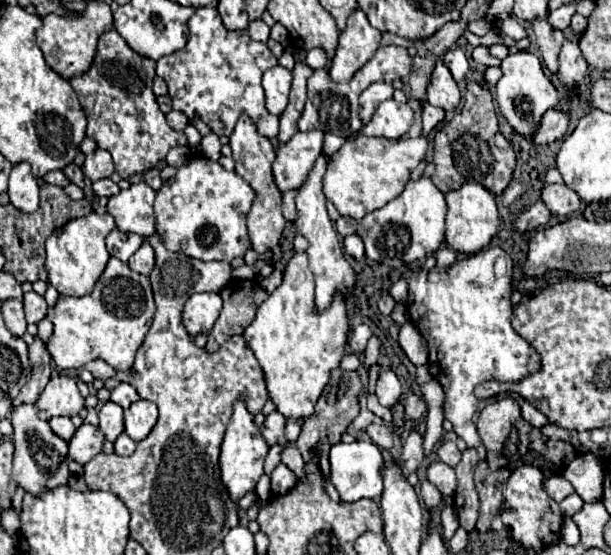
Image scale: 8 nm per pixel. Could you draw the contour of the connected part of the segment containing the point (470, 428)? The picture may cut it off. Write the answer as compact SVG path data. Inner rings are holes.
M488 247L472 257L466 257L456 261L452 267L437 268L429 271L421 270L420 273L412 273L407 279L408 283L408 317L412 325L420 331L424 337L428 351L430 351L430 375L440 381L444 387L446 399L444 399L444 417L452 423L454 433L462 437L468 447L478 447L480 437L476 431L476 423L472 421L478 397L474 395L474 389L482 381L520 381L524 375L534 373L538 369L538 353L510 327L510 315L512 315L512 259L506 251L500 247ZM496 259L506 259L504 273L498 273L494 263Z

